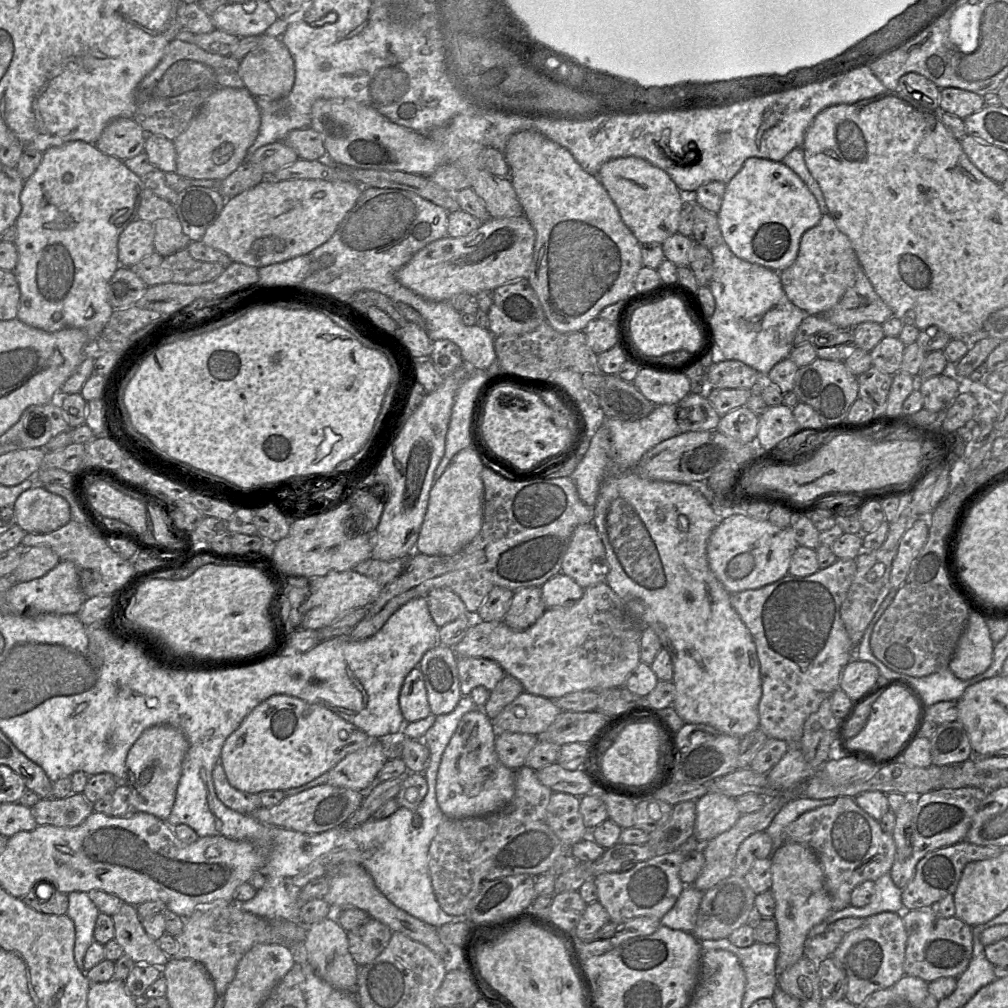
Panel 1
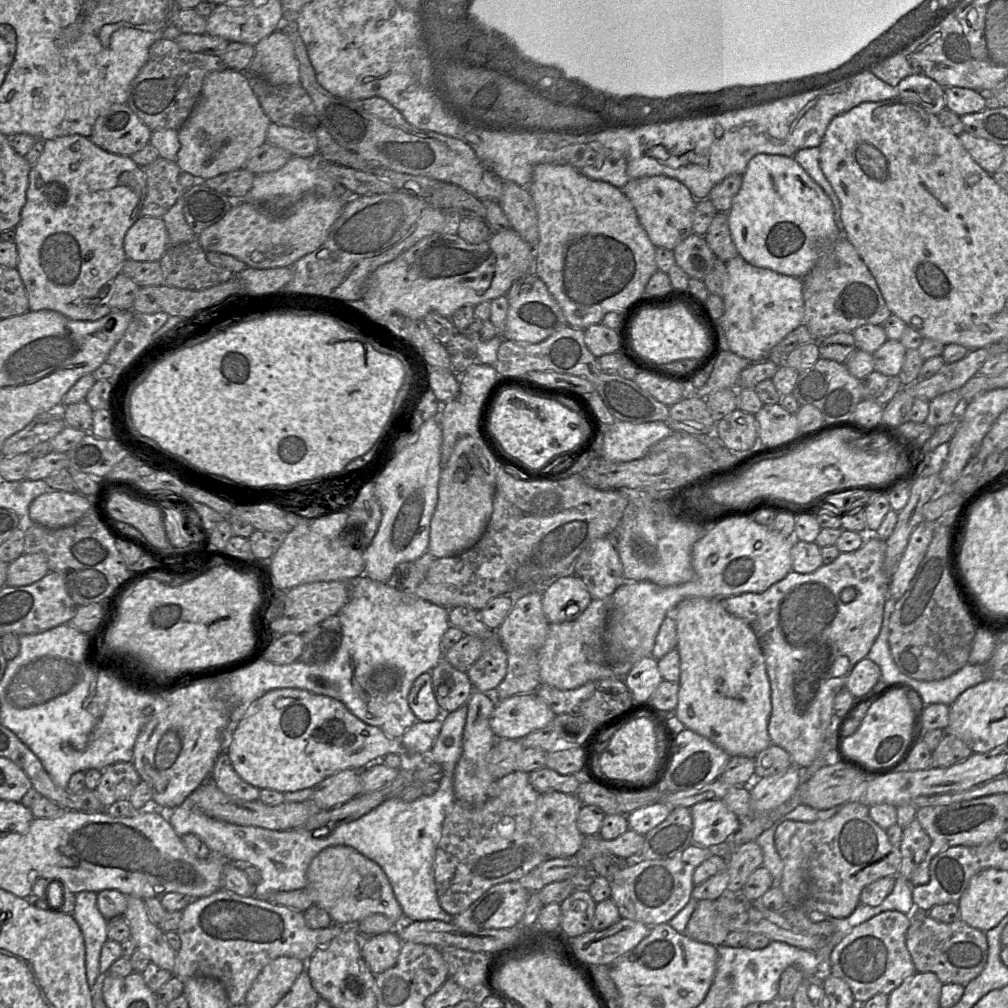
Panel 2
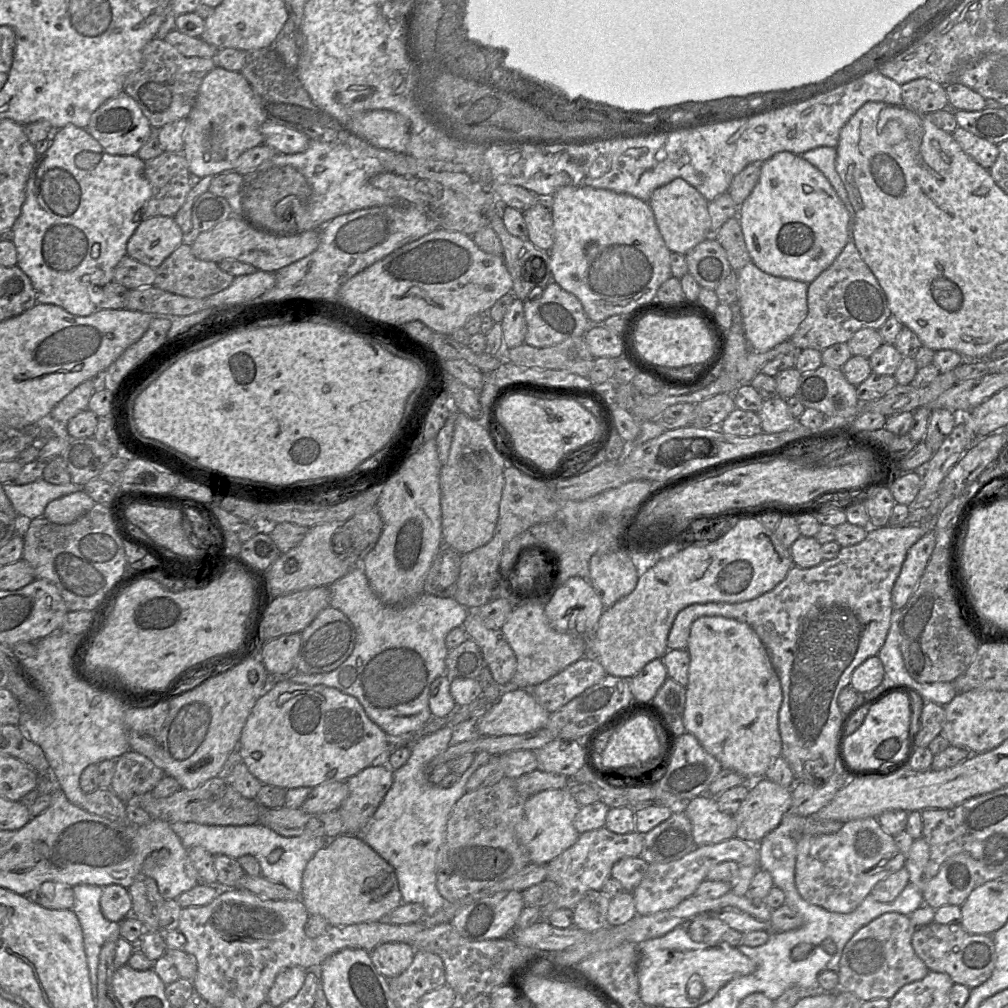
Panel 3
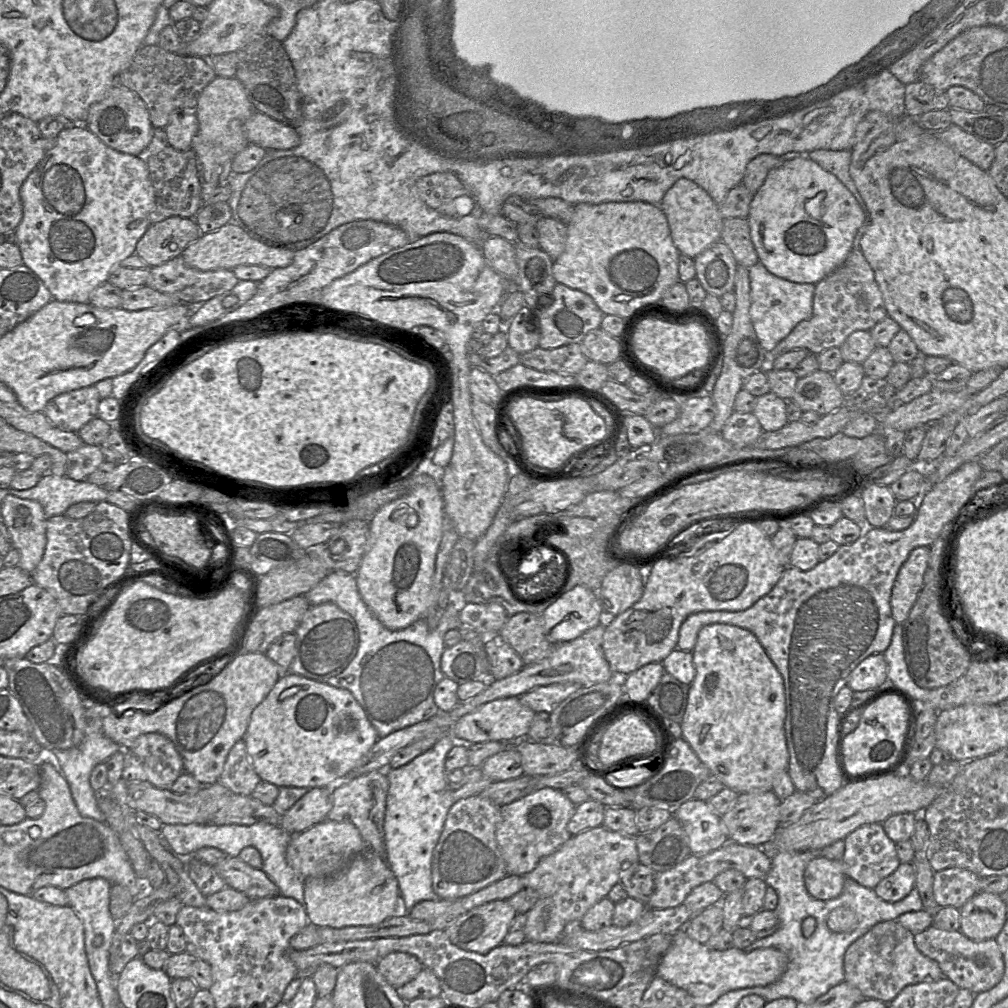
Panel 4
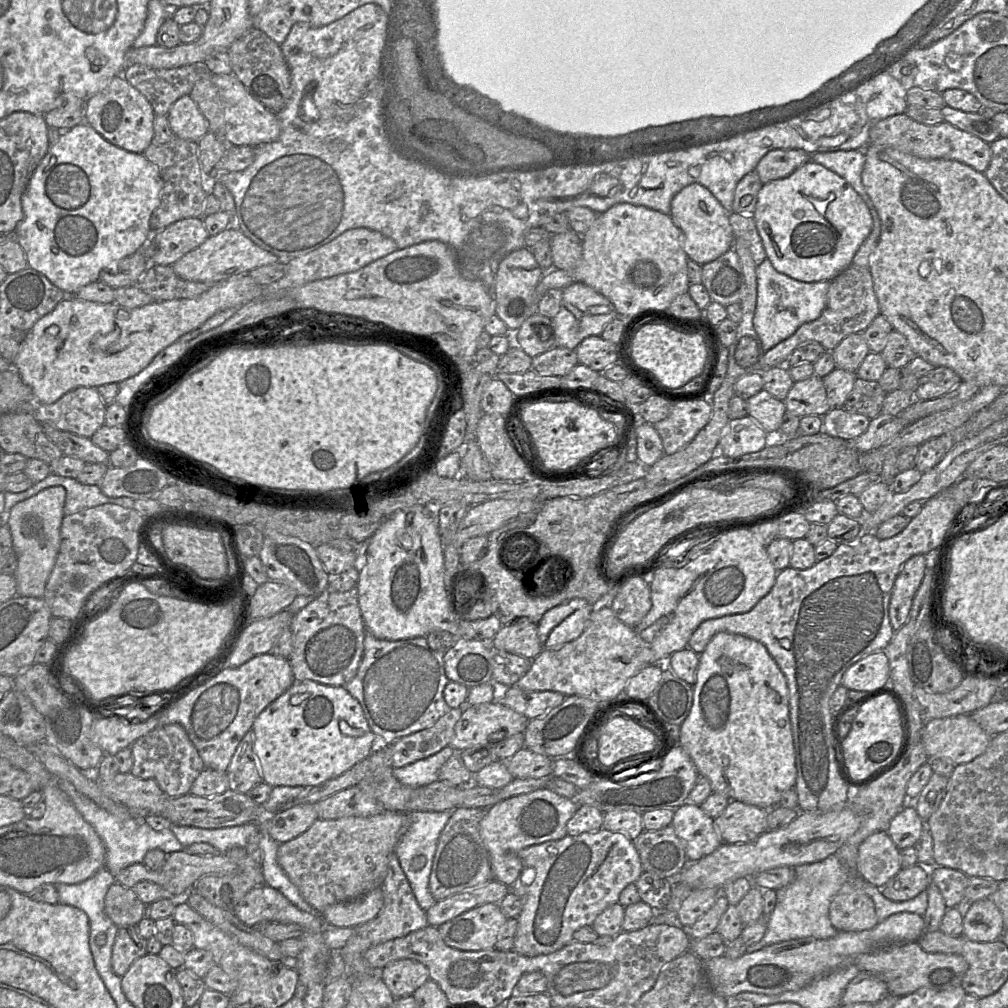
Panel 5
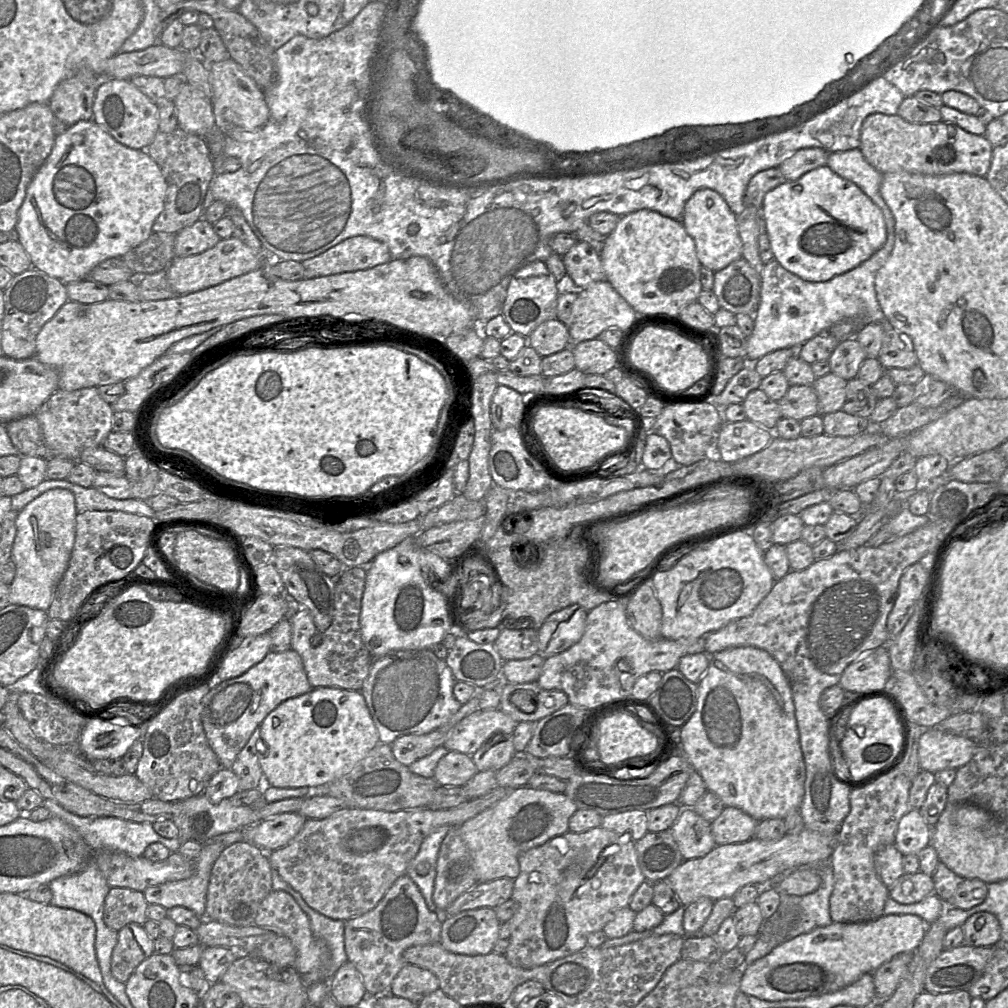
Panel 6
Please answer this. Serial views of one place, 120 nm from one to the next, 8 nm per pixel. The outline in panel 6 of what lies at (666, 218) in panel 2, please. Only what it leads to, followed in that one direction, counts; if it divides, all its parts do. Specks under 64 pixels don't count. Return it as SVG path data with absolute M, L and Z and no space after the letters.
M709 188L697 190L686 202L681 222L695 242L696 254L703 267L717 272L742 258L742 242L736 216L723 197Z

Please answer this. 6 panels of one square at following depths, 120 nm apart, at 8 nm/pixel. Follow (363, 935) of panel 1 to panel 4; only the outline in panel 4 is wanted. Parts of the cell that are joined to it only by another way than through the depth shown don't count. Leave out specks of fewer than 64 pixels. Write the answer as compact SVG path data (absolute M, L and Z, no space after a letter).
M392 952L377 964L378 972L395 989L413 980L424 968L413 955L405 952Z

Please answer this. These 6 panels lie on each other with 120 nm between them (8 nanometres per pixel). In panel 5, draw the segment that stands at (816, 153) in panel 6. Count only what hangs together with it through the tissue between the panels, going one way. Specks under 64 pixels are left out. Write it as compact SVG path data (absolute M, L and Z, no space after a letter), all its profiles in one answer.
M775 149L761 158L754 171L761 182L766 184L789 176L810 158L811 155L800 149Z

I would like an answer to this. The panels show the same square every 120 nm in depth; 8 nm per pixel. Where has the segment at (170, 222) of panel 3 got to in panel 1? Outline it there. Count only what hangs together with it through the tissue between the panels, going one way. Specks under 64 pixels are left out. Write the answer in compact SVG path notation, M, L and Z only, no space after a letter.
M134 220L119 235L120 266L131 267L154 252L153 223Z

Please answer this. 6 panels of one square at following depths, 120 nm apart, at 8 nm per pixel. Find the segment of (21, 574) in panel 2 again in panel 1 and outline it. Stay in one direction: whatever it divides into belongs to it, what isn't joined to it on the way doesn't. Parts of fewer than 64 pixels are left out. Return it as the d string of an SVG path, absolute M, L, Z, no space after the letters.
M47 546L27 548L19 565L13 572L13 578L15 582L27 582L40 578L59 562L58 555Z

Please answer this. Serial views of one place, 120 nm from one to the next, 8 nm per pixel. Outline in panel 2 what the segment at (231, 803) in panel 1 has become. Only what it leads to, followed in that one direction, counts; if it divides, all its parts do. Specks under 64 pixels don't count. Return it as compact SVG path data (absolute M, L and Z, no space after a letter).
M221 753L217 758L209 777L217 787L226 795L244 801L259 799L260 789L245 782L234 770L227 753Z

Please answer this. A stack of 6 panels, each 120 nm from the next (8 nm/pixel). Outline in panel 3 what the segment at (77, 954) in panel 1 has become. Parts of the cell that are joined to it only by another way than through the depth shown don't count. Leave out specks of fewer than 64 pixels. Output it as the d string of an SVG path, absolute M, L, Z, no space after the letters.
M80 884L73 886L72 889L74 893L72 910L82 927L92 995L96 1001L99 954L105 942L118 931L119 923L107 920L101 912L100 898L103 887Z

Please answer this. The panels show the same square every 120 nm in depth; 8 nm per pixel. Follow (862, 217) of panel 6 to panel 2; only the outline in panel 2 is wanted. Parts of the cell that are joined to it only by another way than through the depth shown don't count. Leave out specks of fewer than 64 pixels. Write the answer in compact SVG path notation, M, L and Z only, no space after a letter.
M757 154L749 161L741 188L732 200L728 223L738 255L746 262L797 278L804 278L815 266L819 242L834 241L842 235L835 222L834 206L824 190L793 157L775 154Z

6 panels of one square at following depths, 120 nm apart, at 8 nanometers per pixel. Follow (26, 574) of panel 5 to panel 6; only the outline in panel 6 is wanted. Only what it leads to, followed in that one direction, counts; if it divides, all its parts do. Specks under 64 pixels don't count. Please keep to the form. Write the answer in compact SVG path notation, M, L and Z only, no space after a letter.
M55 488L55 489L45 491L44 493L36 497L34 500L32 500L30 503L28 503L21 511L19 511L16 518L17 533L16 533L16 537L12 547L12 556L11 556L11 561L15 564L15 567L16 567L16 574L15 574L14 580L9 586L10 587L9 588L9 603L10 604L27 606L30 608L39 609L39 610L43 610L47 612L48 608L51 605L55 589L57 588L59 582L61 581L69 565L69 560L70 560L72 549L75 542L76 516L77 516L77 511L75 506L74 494L69 490L62 489L62 488Z

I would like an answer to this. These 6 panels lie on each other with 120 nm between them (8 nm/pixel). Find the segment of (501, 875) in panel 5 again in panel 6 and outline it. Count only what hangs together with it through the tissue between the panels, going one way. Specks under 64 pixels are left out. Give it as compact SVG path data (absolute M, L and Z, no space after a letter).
M525 786L464 822L458 827L459 834L471 854L478 883L501 878L515 880L520 874L519 855L568 832L569 819L577 810L564 793Z

